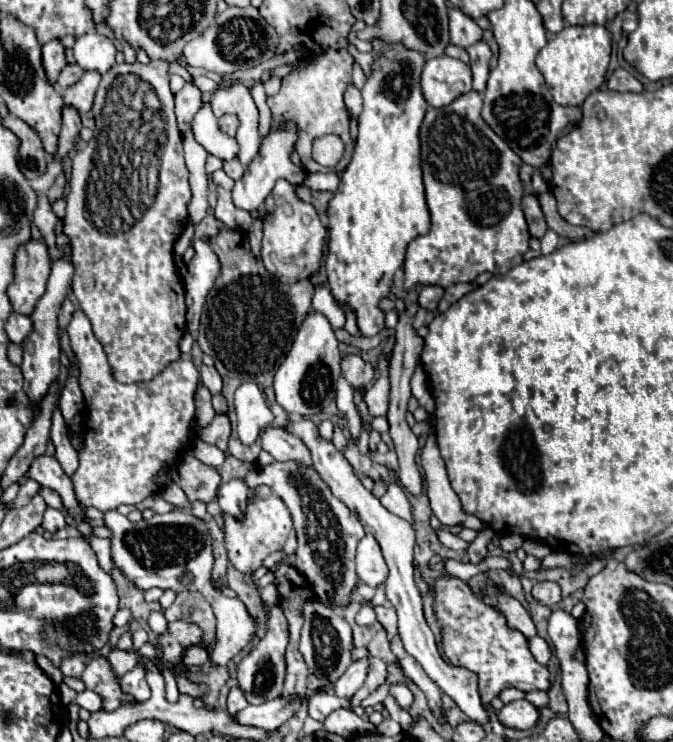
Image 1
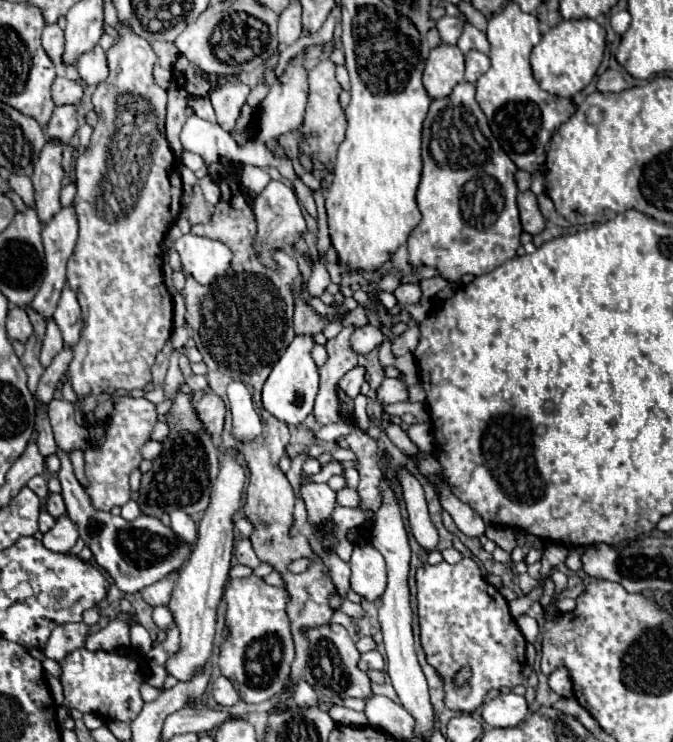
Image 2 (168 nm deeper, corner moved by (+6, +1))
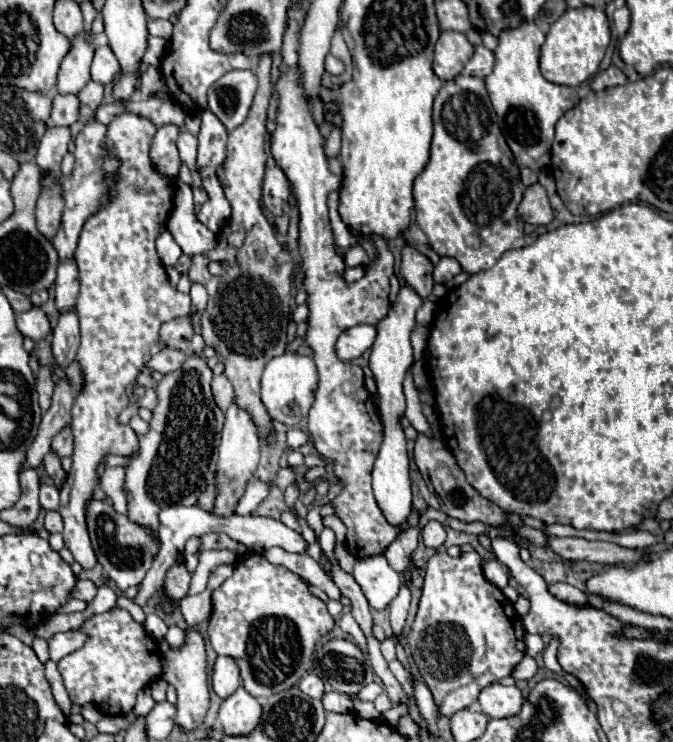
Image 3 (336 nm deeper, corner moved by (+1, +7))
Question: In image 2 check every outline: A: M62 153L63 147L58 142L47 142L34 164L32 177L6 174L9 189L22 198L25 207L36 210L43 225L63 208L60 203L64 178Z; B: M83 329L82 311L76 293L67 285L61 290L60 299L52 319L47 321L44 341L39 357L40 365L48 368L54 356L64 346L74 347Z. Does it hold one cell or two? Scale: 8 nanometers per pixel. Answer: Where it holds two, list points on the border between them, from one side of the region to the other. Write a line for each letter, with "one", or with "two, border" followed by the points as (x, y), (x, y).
A: two, border (31, 177), (33, 193), (35, 208)
B: two, border (53, 318), (61, 333), (64, 345)

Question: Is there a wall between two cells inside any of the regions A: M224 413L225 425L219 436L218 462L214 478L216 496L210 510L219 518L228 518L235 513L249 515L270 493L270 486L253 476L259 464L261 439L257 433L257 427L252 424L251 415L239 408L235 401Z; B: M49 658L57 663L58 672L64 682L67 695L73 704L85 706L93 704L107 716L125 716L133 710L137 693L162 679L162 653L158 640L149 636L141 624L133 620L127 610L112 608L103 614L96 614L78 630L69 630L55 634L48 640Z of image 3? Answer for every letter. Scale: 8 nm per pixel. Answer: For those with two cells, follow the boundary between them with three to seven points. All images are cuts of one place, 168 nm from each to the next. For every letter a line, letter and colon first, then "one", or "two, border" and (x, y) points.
A: two, border (254, 477), (247, 483), (242, 498), (236, 504), (235, 512)
B: two, border (79, 629), (88, 638), (78, 649), (67, 653), (57, 663)

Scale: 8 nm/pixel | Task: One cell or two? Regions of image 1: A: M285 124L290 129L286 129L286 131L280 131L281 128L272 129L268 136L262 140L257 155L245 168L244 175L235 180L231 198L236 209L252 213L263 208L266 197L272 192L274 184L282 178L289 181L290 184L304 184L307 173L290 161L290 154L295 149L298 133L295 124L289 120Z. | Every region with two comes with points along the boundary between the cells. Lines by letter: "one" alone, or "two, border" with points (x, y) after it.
A: one

